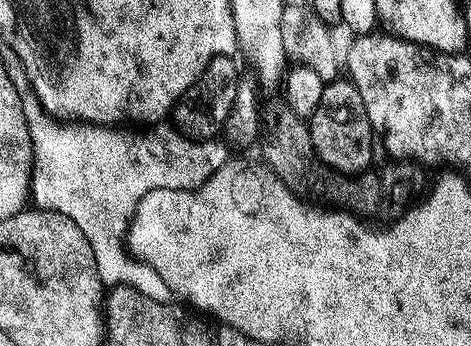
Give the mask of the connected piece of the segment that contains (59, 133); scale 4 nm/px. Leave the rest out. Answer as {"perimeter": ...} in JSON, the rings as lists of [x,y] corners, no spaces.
{"perimeter":[[[35,96],[23,98],[23,111],[28,119],[28,129],[32,135],[32,152],[34,166],[32,173],[31,198],[35,208],[58,211],[74,223],[78,223],[78,231],[90,239],[90,247],[94,247],[94,263],[98,263],[98,275],[106,287],[125,285],[134,287],[134,291],[142,291],[150,299],[168,303],[174,294],[159,268],[138,261],[126,251],[126,232],[129,221],[136,213],[138,203],[150,191],[159,189],[197,189],[218,167],[222,167],[230,159],[230,149],[223,140],[209,139],[194,141],[184,136],[179,129],[160,123],[148,127],[145,133],[135,133],[132,127],[113,127],[97,123],[68,123],[63,125],[52,117],[47,117],[45,106]]]}

